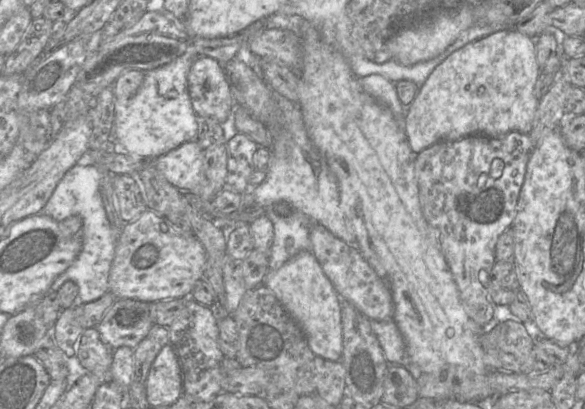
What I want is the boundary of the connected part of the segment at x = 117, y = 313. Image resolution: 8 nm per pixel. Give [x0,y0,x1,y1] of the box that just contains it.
[96,299,154,350]

